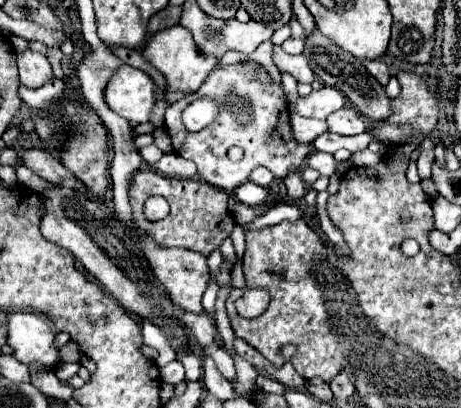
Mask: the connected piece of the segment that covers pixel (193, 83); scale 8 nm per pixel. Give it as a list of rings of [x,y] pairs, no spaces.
[[[175,25],[167,31],[159,31],[155,33],[147,45],[141,51],[143,59],[149,61],[157,71],[163,73],[165,81],[167,81],[167,89],[165,89],[165,101],[167,103],[175,103],[179,97],[193,93],[201,87],[203,79],[211,73],[211,67],[215,67],[219,63],[217,57],[213,55],[203,55],[201,49],[195,45],[191,31],[187,31],[181,25]]]

